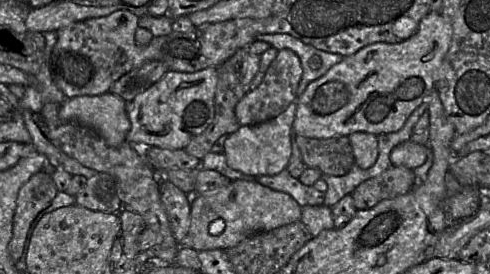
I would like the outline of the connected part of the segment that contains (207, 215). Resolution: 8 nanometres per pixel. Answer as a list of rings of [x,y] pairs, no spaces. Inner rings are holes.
[[[232,181],[219,190],[190,198],[190,228],[182,246],[197,251],[226,250],[256,233],[299,221],[301,214],[302,207],[287,193],[253,181]]]

